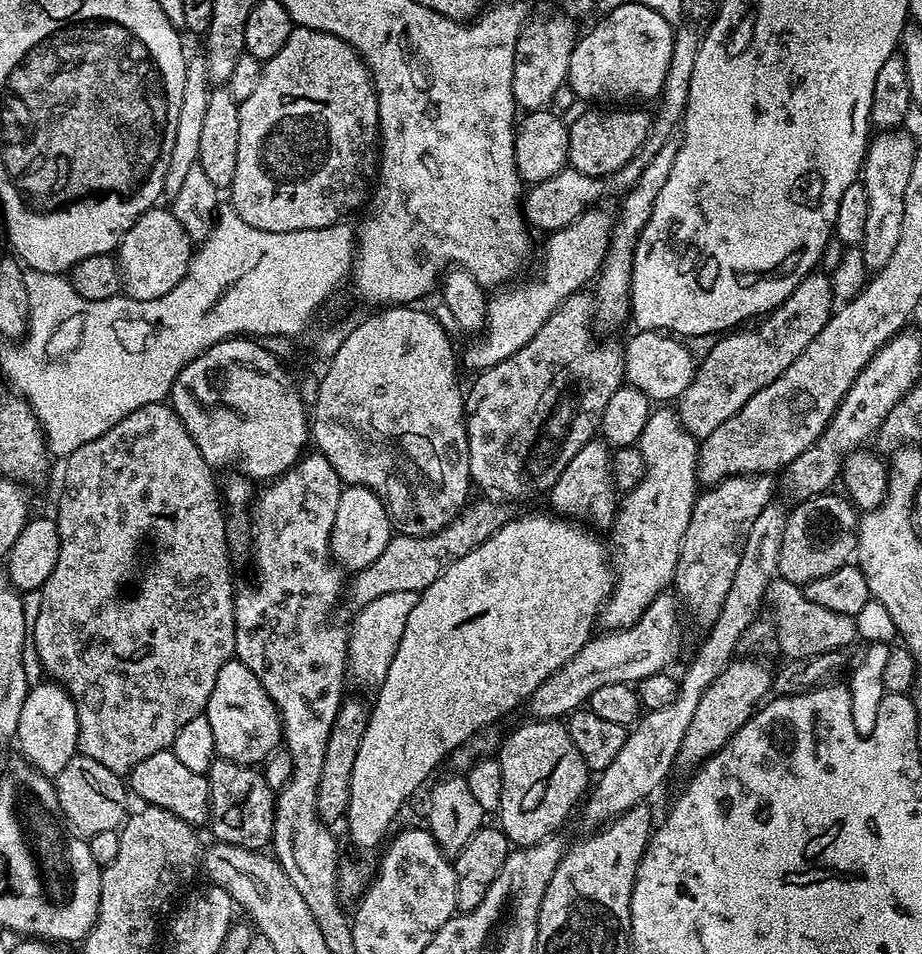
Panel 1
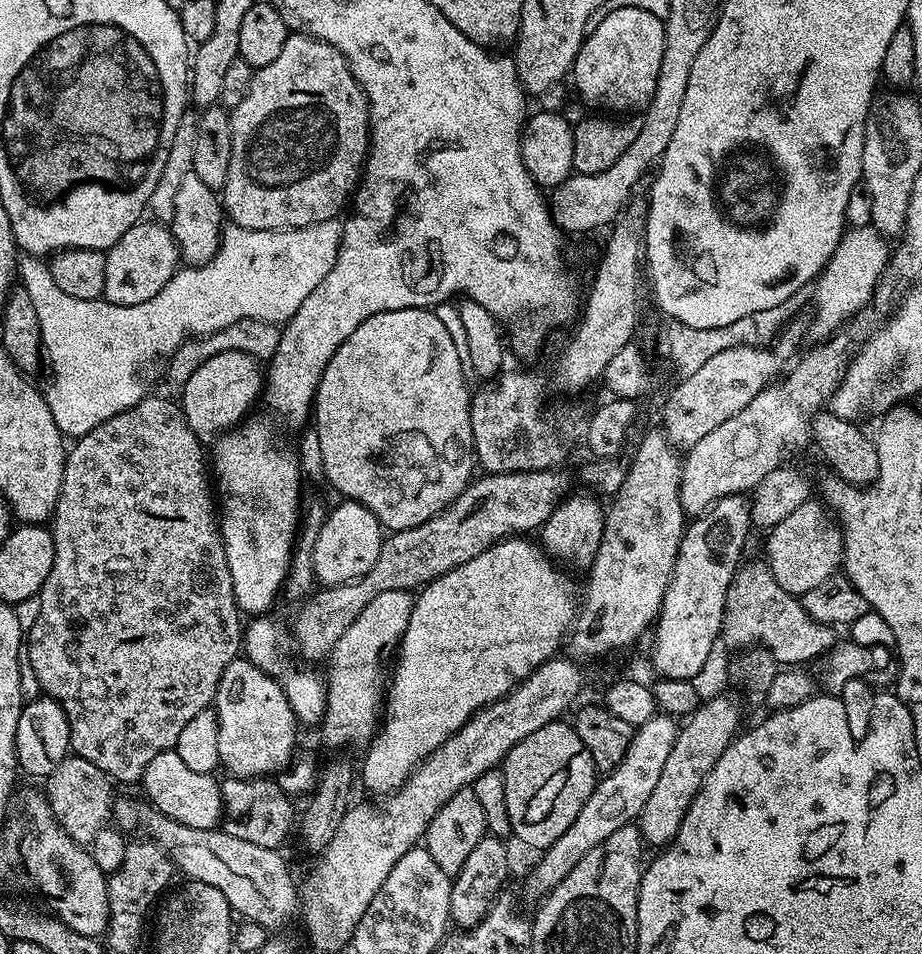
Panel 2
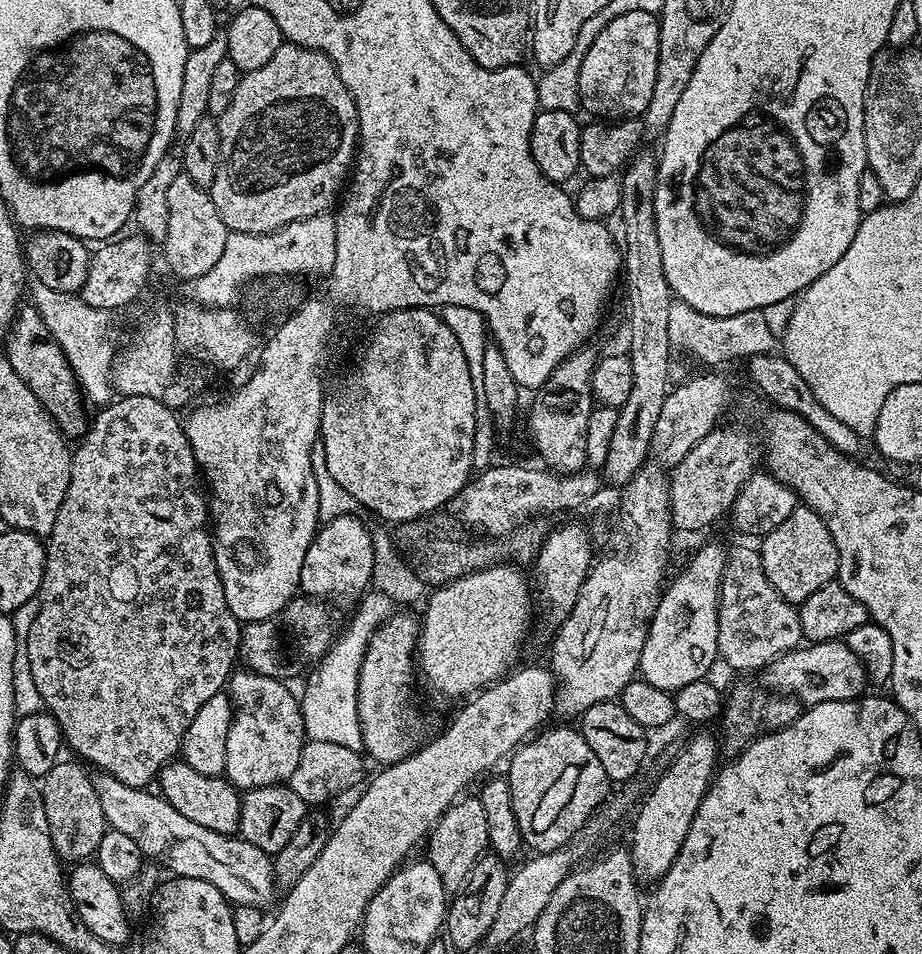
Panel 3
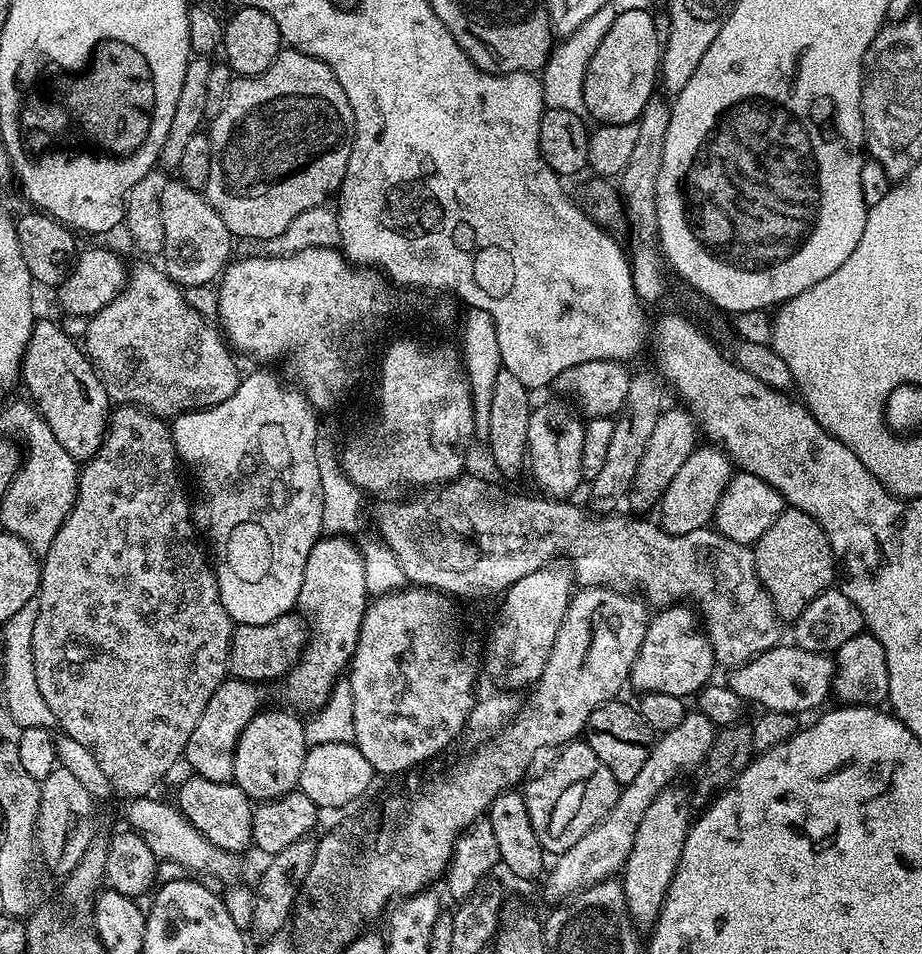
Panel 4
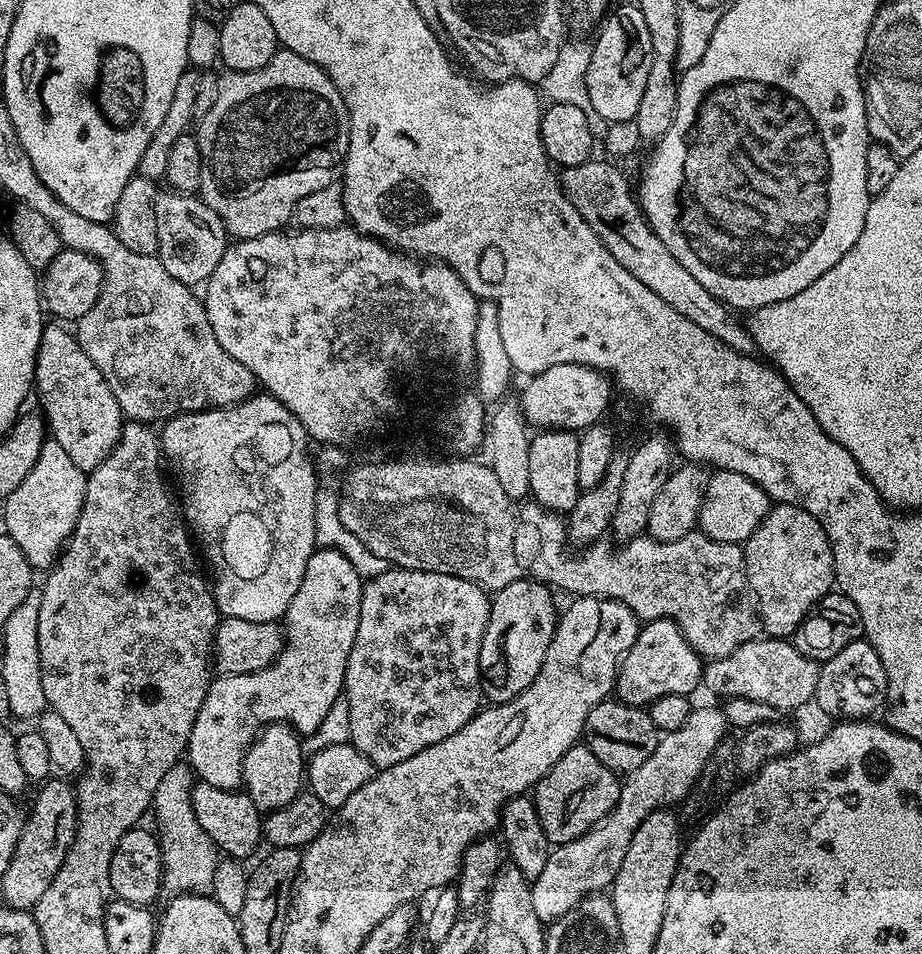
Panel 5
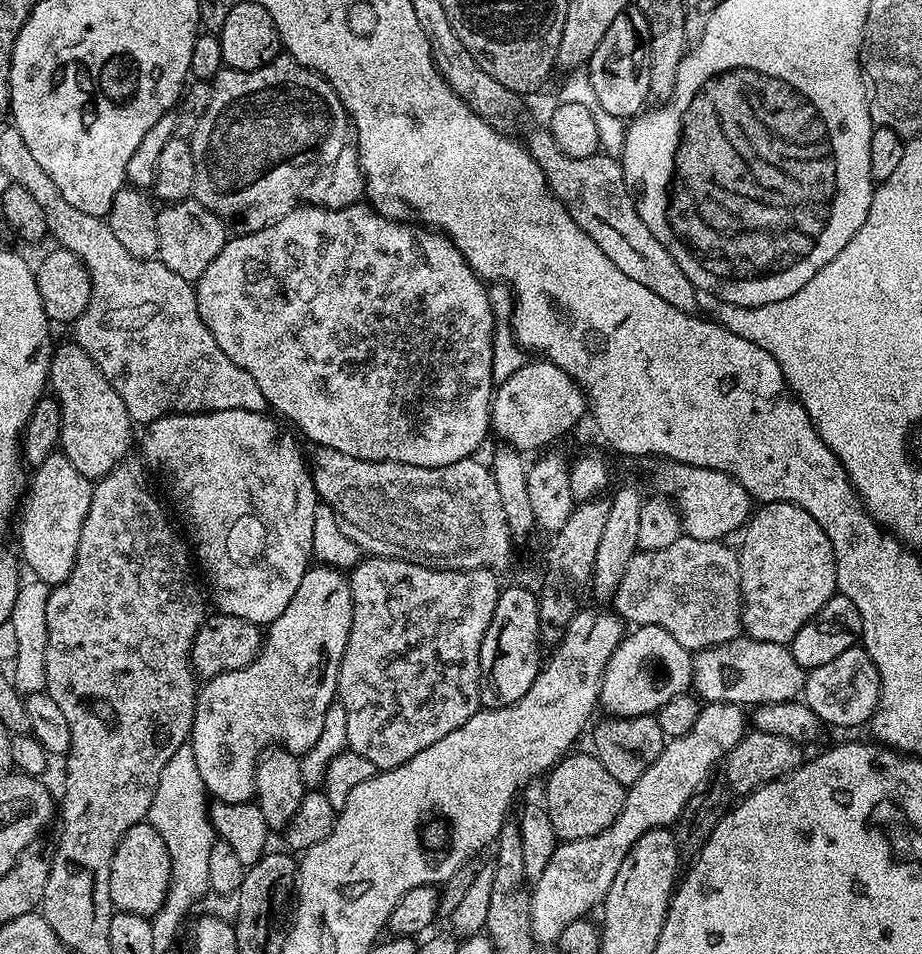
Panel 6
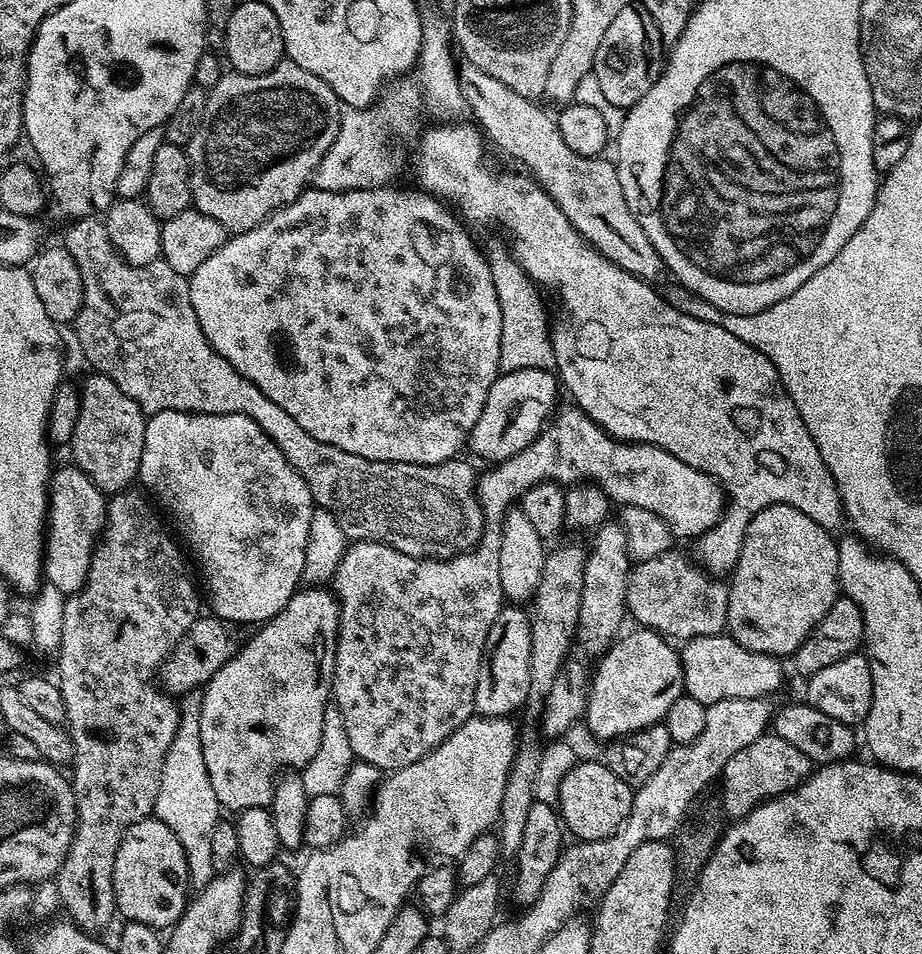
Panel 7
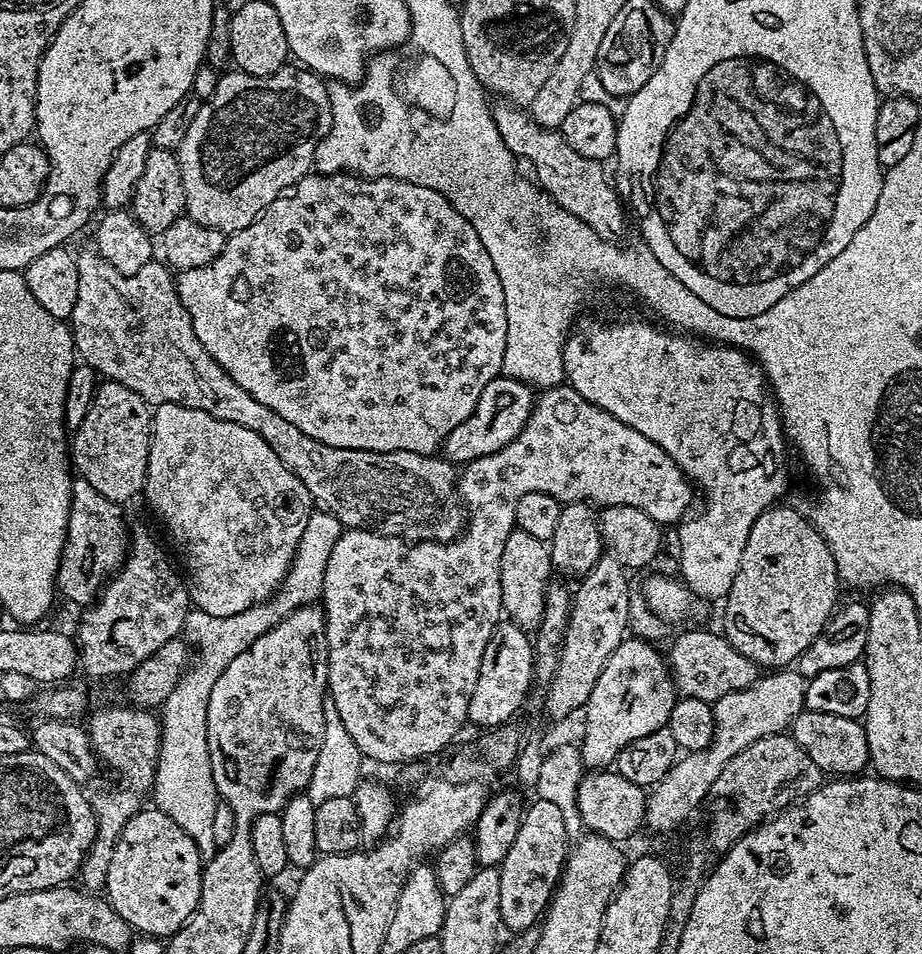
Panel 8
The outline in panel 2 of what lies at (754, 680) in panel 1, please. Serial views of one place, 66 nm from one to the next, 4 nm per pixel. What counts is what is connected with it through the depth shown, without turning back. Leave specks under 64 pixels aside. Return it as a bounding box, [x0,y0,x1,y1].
[638,696,741,846]

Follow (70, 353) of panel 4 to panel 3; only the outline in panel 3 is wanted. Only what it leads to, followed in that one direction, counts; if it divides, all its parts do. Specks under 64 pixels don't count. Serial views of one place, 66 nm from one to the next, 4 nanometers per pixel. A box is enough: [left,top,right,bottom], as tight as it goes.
[6,302,90,437]

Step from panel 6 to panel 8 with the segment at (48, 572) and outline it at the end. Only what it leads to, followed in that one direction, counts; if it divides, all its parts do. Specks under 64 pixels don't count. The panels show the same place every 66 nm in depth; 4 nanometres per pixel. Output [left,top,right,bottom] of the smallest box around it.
[56,479,130,606]

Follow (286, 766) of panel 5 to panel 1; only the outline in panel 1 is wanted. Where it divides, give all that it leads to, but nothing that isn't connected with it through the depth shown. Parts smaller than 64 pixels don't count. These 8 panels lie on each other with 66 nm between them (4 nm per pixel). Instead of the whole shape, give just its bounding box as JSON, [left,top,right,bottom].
[206,660,281,766]

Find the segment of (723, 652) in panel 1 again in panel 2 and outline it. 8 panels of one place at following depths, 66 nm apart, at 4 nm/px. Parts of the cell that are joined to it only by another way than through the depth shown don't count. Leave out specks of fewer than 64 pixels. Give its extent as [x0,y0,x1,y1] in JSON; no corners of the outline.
[524,714,678,902]

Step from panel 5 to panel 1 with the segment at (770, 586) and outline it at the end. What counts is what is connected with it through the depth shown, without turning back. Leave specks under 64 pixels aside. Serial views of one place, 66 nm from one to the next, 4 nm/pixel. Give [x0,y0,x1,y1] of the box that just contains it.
[778,495,858,584]

